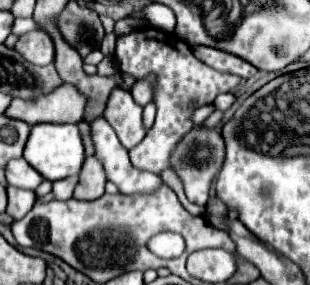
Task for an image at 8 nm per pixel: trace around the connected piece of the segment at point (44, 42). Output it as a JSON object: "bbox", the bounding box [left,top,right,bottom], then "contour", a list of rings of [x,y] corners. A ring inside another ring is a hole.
{"bbox":[16,30,54,66],"contour":[[[32,30],[20,36],[16,50],[36,66],[48,66],[54,62],[54,42],[44,30]]]}

